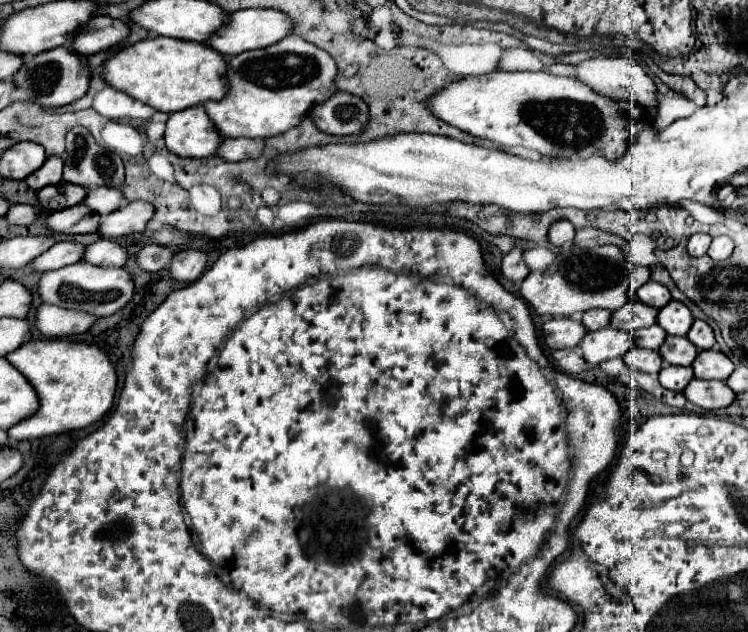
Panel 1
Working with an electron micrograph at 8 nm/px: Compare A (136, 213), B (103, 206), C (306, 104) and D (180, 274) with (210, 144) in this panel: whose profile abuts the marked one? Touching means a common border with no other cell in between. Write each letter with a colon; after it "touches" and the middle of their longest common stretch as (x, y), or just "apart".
A: apart
B: apart
C: touches (212, 121)
D: apart

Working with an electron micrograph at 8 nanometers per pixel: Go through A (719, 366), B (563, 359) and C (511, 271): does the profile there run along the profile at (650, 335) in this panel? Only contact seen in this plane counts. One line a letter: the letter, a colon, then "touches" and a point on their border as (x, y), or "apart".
A: apart
B: apart
C: apart

